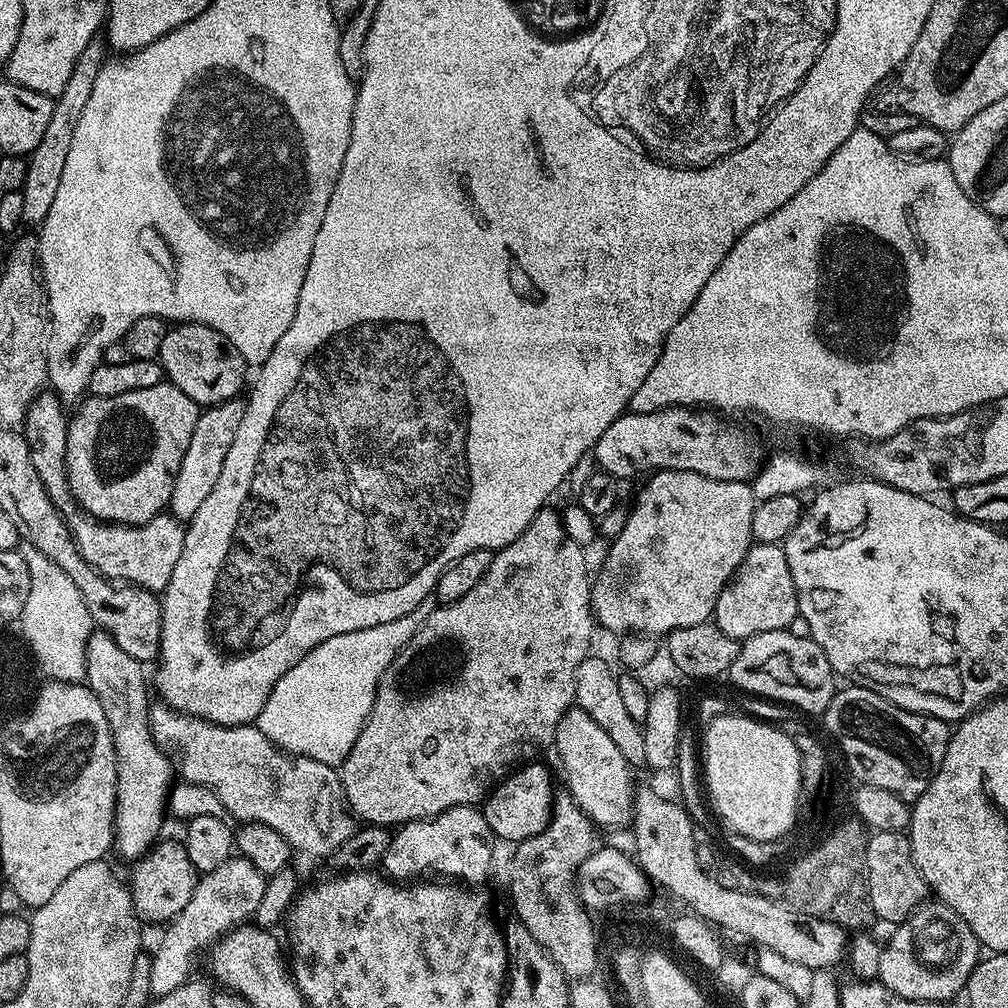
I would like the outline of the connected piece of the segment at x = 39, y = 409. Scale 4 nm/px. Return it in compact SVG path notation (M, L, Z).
M42 390L35 398L30 402L28 412L24 416L24 423L22 425L22 435L25 442L28 444L30 450L30 462L34 462L34 470L38 470L38 478L42 478L42 486L46 486L46 494L50 496L50 502L56 507L56 511L64 517L65 524L68 525L70 534L74 538L76 548L82 554L82 558L86 558L86 562L90 562L90 566L97 568L102 575L108 577L113 582L123 582L125 584L131 584L138 588L145 588L148 592L155 592L157 594L163 593L164 587L170 582L170 574L174 574L174 566L178 566L178 554L182 554L182 546L184 545L184 530L185 525L181 521L177 520L175 516L171 514L161 514L154 517L153 520L147 520L145 524L109 524L107 522L101 522L96 519L95 516L90 515L84 511L79 504L76 503L75 498L72 496L72 492L68 489L68 475L66 474L66 434L68 433L68 422L70 419L69 413L66 411L65 405L62 403L59 396L51 390Z

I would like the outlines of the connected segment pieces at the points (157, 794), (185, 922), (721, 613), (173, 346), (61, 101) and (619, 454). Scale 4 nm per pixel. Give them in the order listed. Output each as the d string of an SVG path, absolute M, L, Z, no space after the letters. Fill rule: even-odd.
M96 630L92 633L92 638L86 642L86 674L84 680L90 682L92 693L100 698L102 702L102 710L108 713L108 725L110 726L110 734L116 741L116 826L114 829L114 852L117 852L120 856L132 856L131 858L139 858L152 847L153 844L157 843L158 835L156 831L160 828L160 823L164 820L164 812L166 816L166 793L173 787L174 779L172 780L172 772L174 776L174 760L169 753L165 752L164 749L159 748L154 742L152 736L148 731L148 709L150 707L150 699L148 700L148 688L150 692L150 684L144 680L140 680L140 668L142 668L141 661L124 656L122 650L116 648L116 643L110 634L106 634L102 630Z
M239 854L222 862L218 870L210 870L197 879L190 902L186 902L182 911L163 929L164 937L156 952L151 953L150 990L153 997L169 994L190 980L193 975L192 955L199 948L207 949L232 929L241 927L255 917L258 904L262 901L265 881L266 877Z
M753 543L722 594L718 594L714 613L714 623L718 630L738 642L743 642L754 634L791 629L792 619L795 621L797 616L794 578L790 578L790 566L786 562L783 547L780 544Z
M177 323L169 327L158 363L164 367L164 375L171 384L178 386L182 394L201 406L235 400L245 391L246 365L242 354L238 354L238 350L223 334L210 330L210 326Z
M97 38L82 50L82 58L74 66L74 74L70 74L70 82L62 86L59 96L55 97L52 106L52 117L46 126L46 134L42 134L42 142L27 157L28 169L26 182L20 187L22 194L22 218L24 224L39 226L44 223L46 214L50 214L50 206L58 195L58 182L62 182L62 169L66 167L66 153L70 151L70 138L74 138L74 126L78 126L78 118L82 118L82 109L94 90L94 82L106 63L106 44Z
M663 408L657 412L625 411L598 438L594 457L599 471L627 482L635 472L651 473L653 470L686 470L706 478L726 482L751 481L762 467L760 448L748 444L748 436L723 424L712 410L695 408Z

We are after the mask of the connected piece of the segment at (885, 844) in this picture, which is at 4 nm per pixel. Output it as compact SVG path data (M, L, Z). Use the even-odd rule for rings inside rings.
M872 832L866 846L864 863L868 900L873 913L884 920L907 920L926 900L926 885L922 874L912 861L912 847L904 832Z

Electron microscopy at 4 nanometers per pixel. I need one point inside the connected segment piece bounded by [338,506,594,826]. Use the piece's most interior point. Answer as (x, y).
(480, 689)

